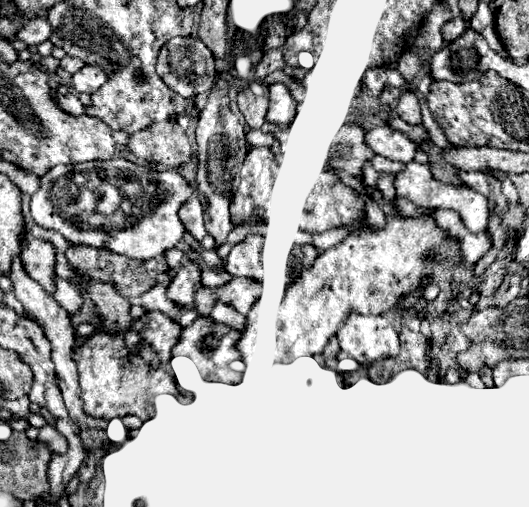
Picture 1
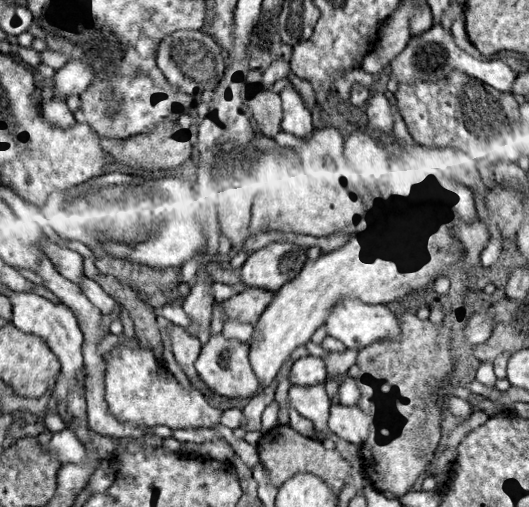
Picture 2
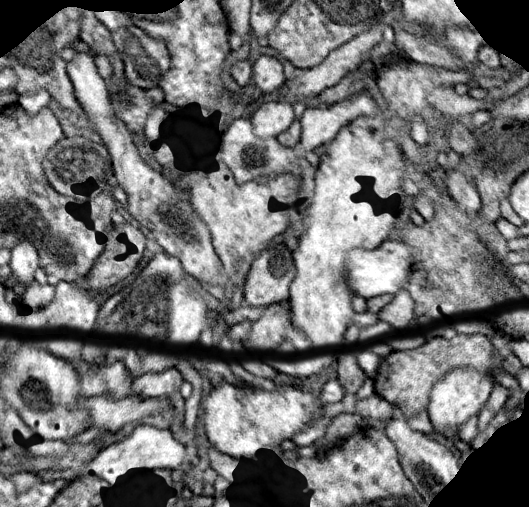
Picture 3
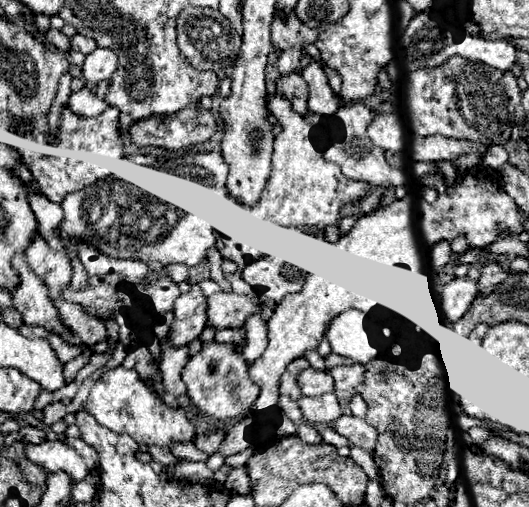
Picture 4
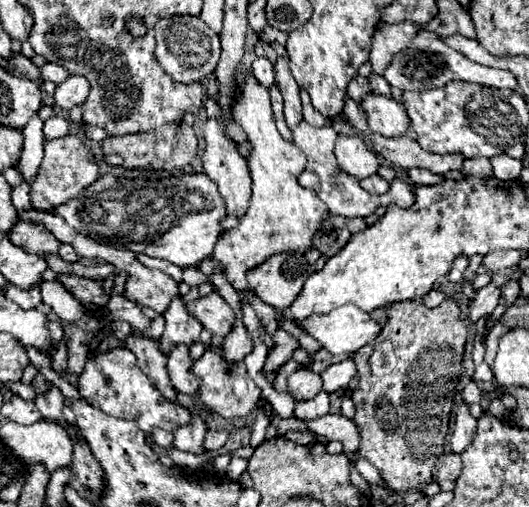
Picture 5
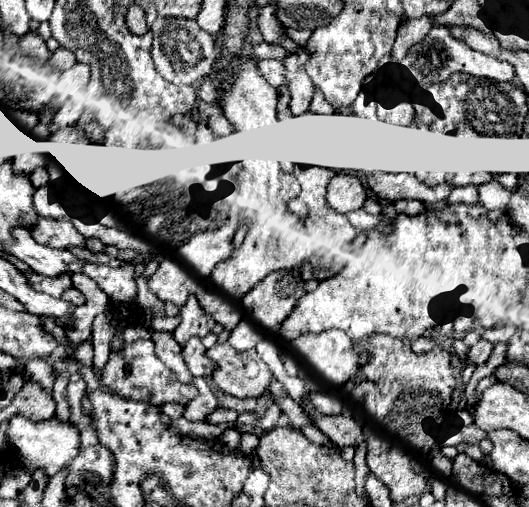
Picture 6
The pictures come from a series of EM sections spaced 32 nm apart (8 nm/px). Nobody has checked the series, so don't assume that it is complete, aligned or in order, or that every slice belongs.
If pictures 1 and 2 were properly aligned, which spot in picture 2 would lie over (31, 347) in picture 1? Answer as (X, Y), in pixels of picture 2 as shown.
(64, 336)

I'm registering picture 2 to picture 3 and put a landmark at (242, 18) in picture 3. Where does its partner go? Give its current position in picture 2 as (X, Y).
(387, 54)

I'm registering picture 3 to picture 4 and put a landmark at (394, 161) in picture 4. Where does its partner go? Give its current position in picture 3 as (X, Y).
(289, 140)

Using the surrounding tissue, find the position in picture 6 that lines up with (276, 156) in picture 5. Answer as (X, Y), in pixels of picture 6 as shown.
(271, 181)

